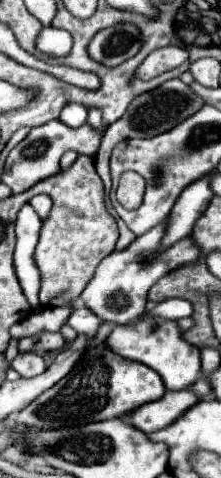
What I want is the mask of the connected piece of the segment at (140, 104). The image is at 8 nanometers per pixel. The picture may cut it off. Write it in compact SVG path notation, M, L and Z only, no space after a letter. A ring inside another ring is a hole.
M167 80L165 84L161 84L159 88L147 92L147 94L139 94L131 104L129 104L129 110L113 124L113 126L107 126L105 134L103 134L103 140L101 140L101 148L95 156L95 168L97 174L101 176L104 185L105 193L105 205L108 212L116 219L119 232L119 242L115 246L115 250L123 250L125 246L129 246L137 236L125 226L125 222L116 214L112 203L109 199L109 192L111 190L111 175L109 161L113 151L113 146L121 140L127 140L127 138L151 138L151 136L157 136L161 132L167 132L171 130L173 126L177 126L181 120L193 116L199 108L203 106L203 100L197 98L189 88L187 84L183 84L181 80Z

